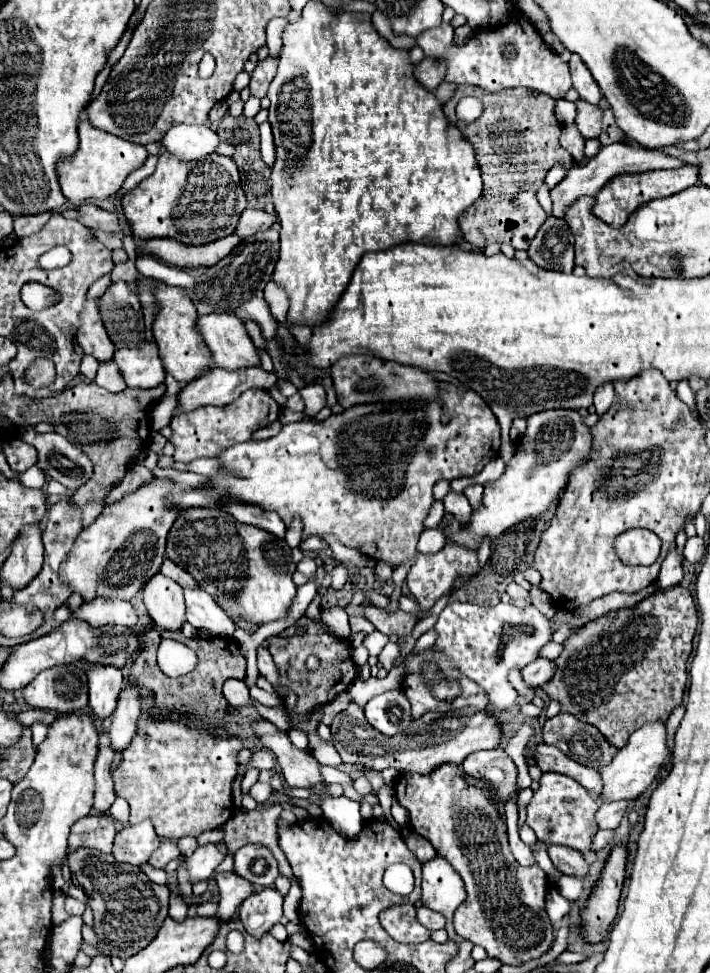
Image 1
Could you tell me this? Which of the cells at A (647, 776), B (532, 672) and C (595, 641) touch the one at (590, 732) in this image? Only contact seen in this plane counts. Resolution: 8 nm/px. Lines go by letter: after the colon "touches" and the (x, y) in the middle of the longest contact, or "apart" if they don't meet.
A: touches (610, 762)
B: apart
C: touches (593, 726)

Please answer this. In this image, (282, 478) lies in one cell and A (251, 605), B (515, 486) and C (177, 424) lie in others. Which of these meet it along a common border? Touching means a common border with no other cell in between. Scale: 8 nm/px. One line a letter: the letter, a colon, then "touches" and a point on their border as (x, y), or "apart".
A: touches (201, 507)
B: touches (461, 544)
C: touches (231, 445)

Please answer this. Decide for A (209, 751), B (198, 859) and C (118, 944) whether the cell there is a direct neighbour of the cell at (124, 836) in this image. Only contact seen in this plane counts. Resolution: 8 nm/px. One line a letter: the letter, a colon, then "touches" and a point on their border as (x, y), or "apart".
A: touches (151, 824)
B: apart
C: touches (124, 862)

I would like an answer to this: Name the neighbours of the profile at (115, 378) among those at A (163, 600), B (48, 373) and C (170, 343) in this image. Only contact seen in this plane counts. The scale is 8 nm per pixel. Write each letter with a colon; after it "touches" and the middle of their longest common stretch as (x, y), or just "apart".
A: apart
B: apart
C: apart

